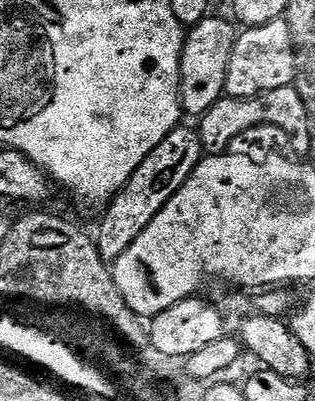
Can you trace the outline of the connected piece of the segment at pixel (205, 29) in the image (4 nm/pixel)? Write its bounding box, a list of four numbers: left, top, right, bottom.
[179,17,239,119]

